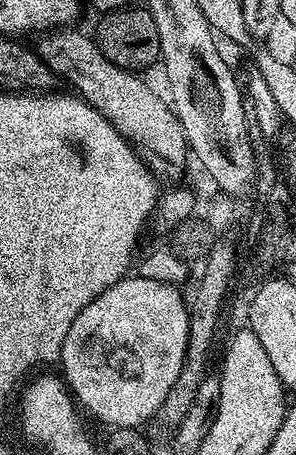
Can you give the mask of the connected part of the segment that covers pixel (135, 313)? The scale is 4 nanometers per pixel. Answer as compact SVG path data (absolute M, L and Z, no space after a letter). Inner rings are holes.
M128 274L109 286L105 294L97 294L97 298L93 298L77 318L73 318L59 360L63 364L62 379L84 413L87 411L111 428L139 428L150 416L158 413L173 382L177 382L177 374L181 374L187 353L189 304L178 291L180 289L174 284Z

